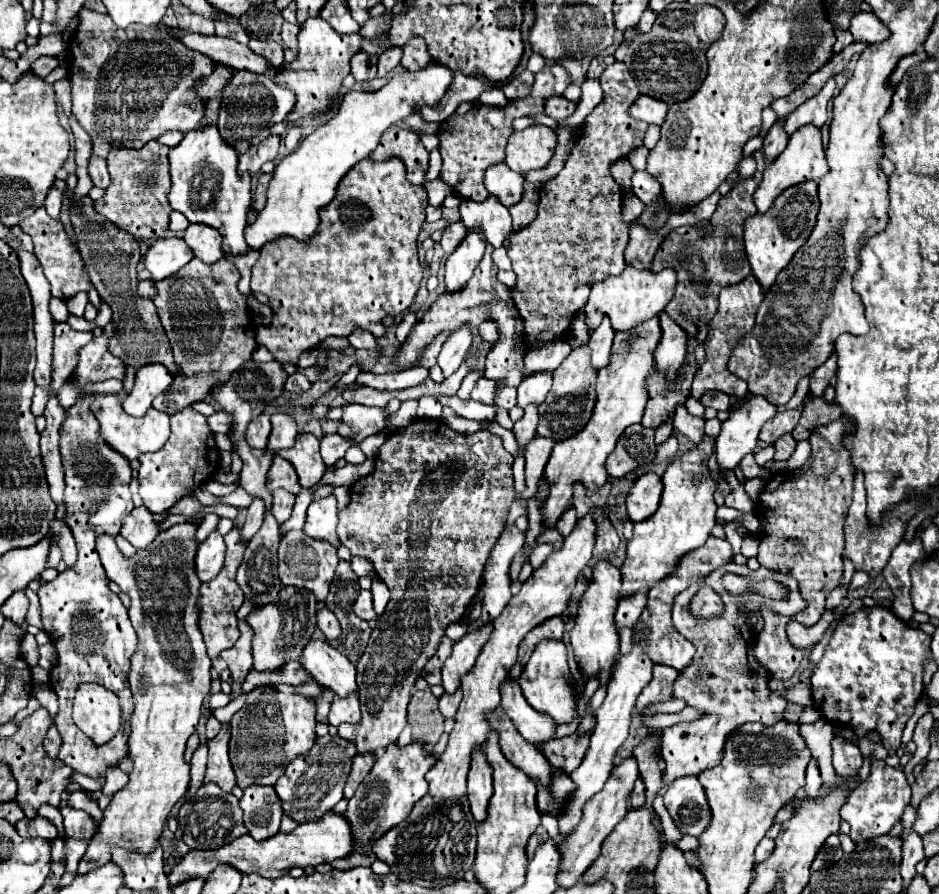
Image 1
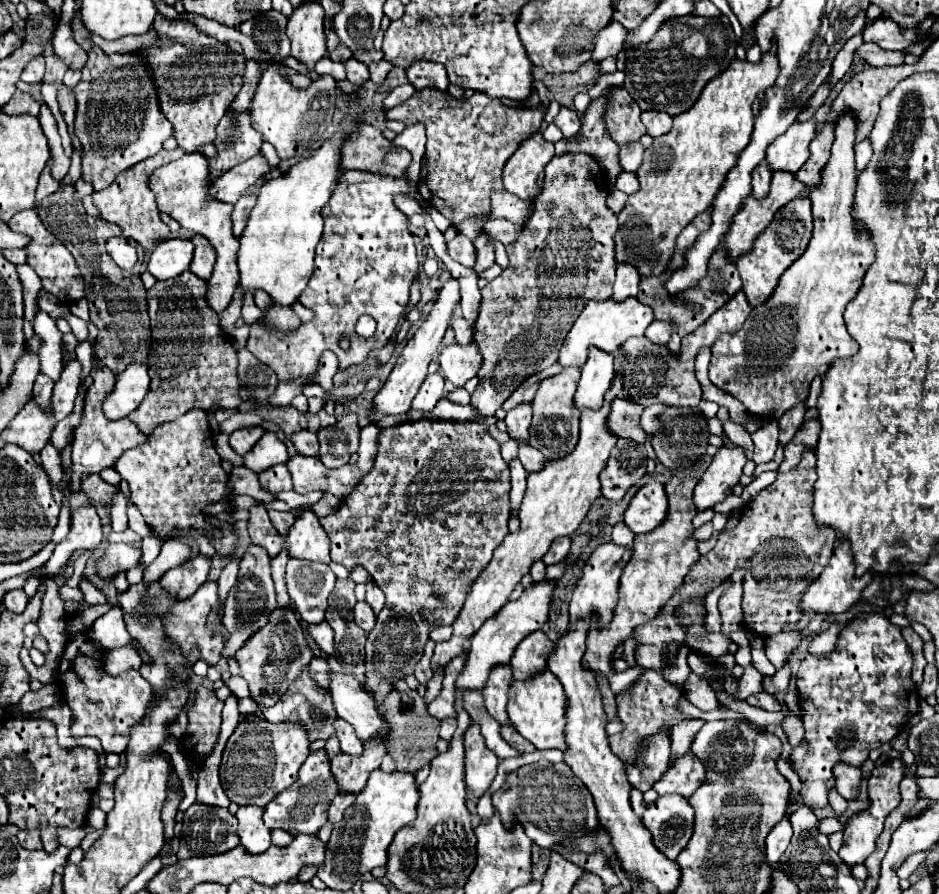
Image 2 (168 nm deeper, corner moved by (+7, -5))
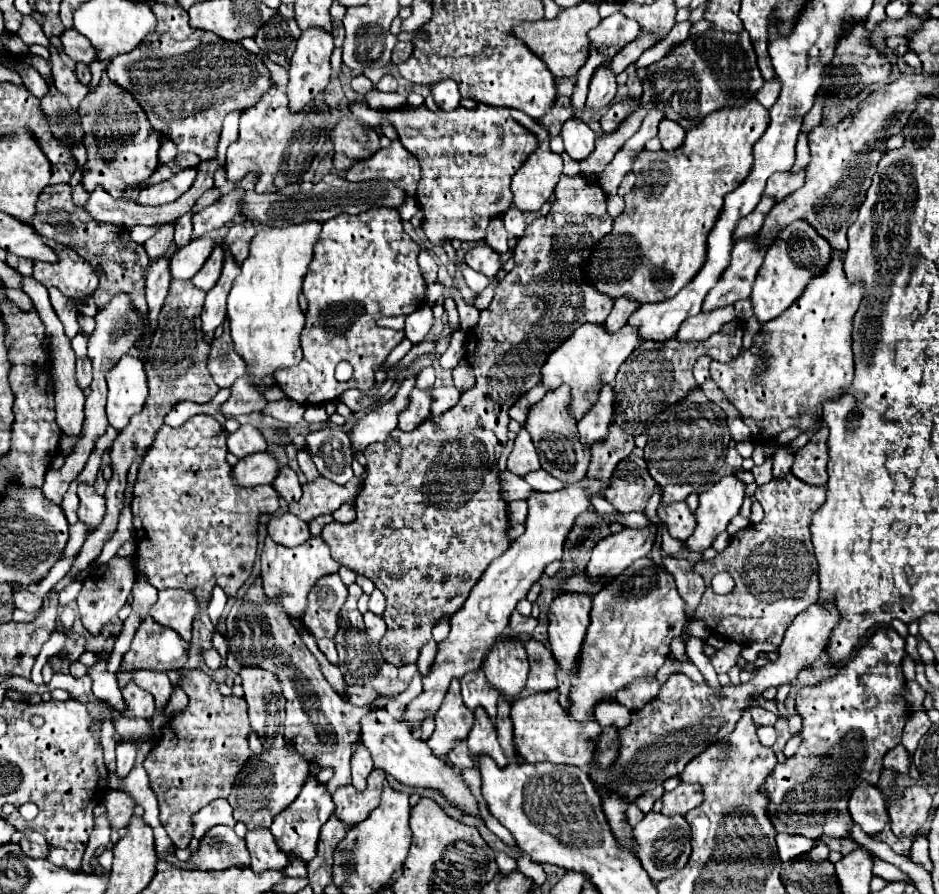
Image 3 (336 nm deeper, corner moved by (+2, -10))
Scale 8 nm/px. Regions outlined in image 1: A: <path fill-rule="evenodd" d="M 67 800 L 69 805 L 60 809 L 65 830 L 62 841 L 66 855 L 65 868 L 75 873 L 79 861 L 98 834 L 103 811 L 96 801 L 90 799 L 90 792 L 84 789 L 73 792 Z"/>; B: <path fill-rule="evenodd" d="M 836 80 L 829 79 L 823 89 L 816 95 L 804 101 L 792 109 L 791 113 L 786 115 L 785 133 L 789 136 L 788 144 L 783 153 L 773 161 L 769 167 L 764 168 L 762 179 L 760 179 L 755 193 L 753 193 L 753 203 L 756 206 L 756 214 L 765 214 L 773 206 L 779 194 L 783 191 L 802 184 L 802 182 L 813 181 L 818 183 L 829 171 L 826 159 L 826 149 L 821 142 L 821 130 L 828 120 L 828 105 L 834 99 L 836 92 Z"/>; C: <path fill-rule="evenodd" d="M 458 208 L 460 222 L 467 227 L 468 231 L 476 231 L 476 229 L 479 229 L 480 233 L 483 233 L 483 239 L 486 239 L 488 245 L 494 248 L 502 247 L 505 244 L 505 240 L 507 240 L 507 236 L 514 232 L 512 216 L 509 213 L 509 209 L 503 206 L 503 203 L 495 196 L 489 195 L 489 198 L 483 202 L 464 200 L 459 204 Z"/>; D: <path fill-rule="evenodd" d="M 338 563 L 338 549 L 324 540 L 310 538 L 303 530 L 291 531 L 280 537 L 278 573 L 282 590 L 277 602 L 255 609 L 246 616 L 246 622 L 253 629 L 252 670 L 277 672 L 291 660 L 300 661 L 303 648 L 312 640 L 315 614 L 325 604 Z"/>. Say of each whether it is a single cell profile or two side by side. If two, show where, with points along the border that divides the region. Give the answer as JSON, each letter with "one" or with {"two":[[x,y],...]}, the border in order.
{"A":{"two":[[68,805],[83,809],[97,823]]},"B":{"two":[[819,129],[815,125],[805,124],[789,137]]},"C":"one","D":{"two":[[282,587],[294,586],[307,589],[314,596],[315,602],[319,606]]}}

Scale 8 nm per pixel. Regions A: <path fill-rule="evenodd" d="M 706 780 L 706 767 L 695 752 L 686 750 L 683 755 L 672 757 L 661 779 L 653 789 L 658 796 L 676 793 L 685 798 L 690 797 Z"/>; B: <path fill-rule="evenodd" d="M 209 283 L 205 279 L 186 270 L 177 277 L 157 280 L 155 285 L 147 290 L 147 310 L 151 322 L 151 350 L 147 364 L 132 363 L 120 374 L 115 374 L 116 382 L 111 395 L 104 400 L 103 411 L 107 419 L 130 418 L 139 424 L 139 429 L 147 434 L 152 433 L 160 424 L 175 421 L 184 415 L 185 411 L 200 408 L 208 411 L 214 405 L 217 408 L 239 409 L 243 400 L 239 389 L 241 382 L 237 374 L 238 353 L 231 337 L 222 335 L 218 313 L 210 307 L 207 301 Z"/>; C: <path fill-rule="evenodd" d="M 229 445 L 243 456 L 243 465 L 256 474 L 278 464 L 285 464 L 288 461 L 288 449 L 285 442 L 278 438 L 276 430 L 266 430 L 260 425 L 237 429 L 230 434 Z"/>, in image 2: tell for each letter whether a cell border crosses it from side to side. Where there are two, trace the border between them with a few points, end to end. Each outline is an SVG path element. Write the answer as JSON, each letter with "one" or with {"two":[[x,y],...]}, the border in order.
{"A":"one","B":{"two":[[147,364],[147,373],[150,376],[149,390],[143,401],[128,417]]},"C":{"two":[[265,431],[255,444],[243,456]]}}

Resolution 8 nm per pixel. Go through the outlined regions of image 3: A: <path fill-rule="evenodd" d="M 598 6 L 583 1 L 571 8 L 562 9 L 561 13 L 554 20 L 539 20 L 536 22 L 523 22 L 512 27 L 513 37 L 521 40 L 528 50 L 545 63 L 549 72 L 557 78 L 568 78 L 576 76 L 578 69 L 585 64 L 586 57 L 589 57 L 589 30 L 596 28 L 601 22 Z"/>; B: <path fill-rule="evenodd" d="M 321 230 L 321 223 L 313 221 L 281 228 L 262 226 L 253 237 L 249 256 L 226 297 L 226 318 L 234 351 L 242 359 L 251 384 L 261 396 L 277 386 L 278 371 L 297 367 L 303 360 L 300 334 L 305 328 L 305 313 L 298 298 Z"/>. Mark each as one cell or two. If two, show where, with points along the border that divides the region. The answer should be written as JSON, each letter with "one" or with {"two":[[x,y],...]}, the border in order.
{"A":"one","B":"one"}

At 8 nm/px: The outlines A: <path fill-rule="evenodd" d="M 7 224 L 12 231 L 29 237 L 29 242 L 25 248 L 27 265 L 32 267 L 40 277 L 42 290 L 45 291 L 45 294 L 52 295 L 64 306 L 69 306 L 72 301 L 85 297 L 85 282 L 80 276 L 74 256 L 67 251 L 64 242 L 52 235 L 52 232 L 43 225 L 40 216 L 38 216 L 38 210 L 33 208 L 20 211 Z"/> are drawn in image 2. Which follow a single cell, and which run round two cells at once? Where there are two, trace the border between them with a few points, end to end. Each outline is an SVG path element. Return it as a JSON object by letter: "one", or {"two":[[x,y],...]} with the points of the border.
{"A":"one"}

